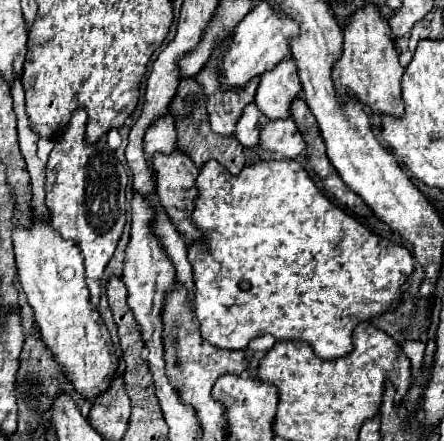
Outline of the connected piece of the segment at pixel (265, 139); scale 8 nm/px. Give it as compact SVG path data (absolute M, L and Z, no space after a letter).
M271 119L263 125L259 145L263 149L283 153L285 157L293 159L305 151L305 141L295 127L293 119Z

